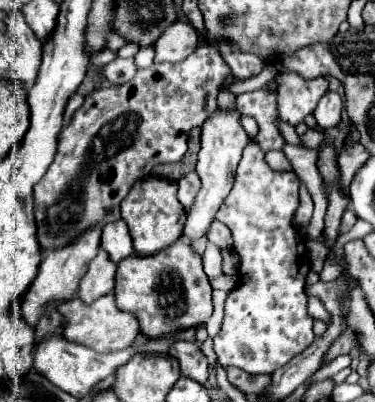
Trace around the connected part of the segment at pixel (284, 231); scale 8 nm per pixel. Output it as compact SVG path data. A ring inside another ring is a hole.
M250 138L236 170L234 188L216 212L216 220L230 228L234 250L242 260L240 284L228 294L222 328L214 336L214 352L222 366L236 366L248 374L272 374L314 340L304 292L310 264L306 246L292 226L298 186L298 176L272 170L260 146Z

